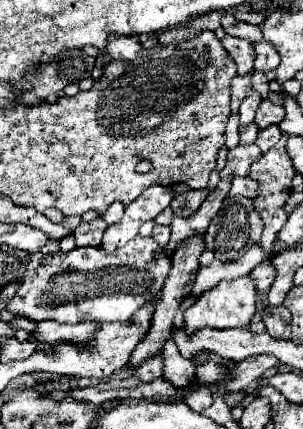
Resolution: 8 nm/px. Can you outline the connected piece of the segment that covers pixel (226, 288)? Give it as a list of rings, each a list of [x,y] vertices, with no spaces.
[[[240,277],[234,281],[220,281],[214,289],[202,293],[184,313],[184,331],[196,333],[198,329],[240,329],[248,327],[256,307],[256,289],[250,277]]]

